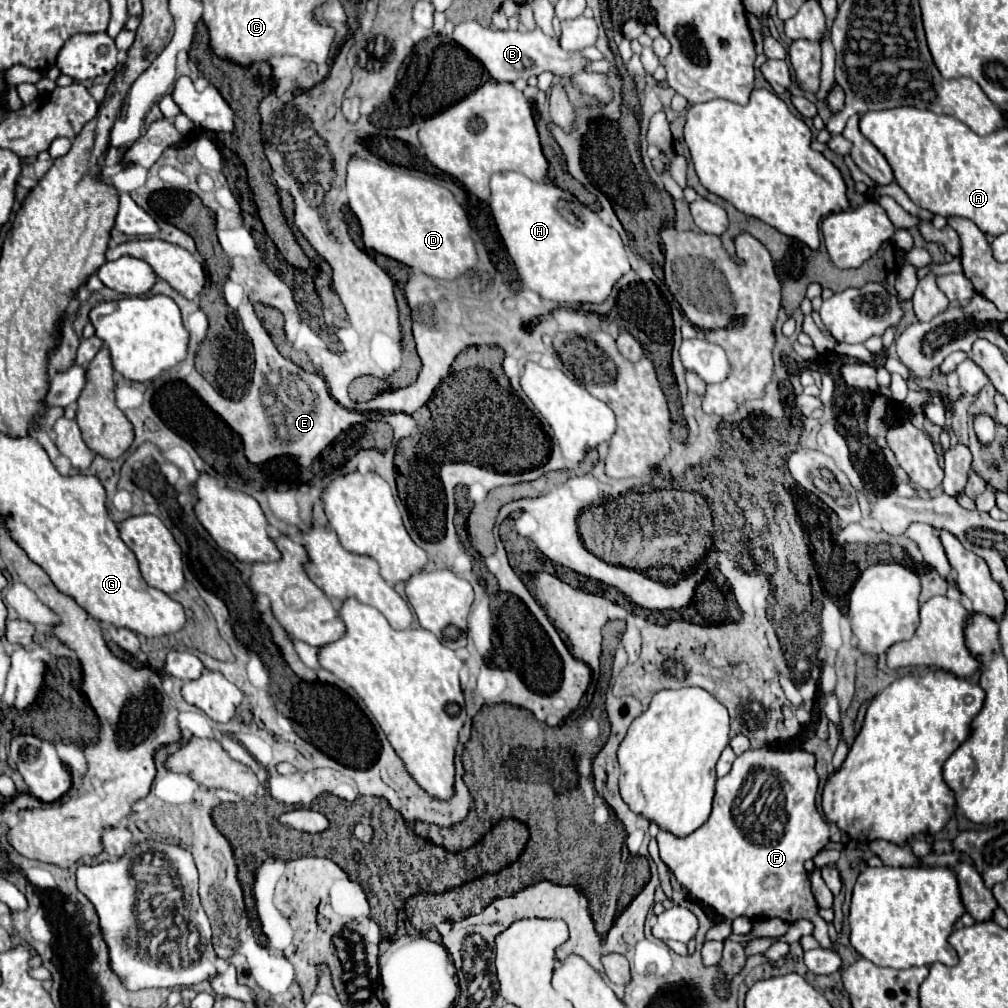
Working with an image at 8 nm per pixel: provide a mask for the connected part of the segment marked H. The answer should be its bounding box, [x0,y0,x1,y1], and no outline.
[490,172,630,306]

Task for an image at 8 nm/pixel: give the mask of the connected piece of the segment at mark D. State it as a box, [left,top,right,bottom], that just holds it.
[340,158,478,280]

